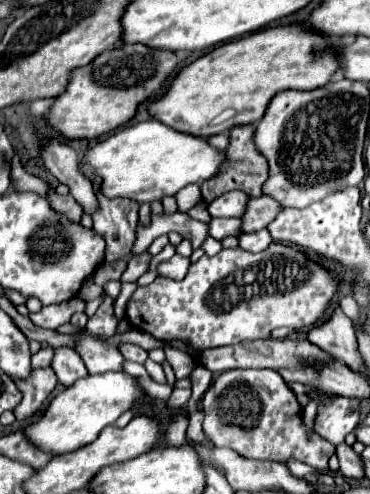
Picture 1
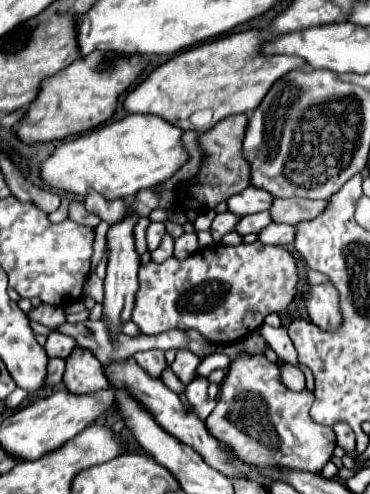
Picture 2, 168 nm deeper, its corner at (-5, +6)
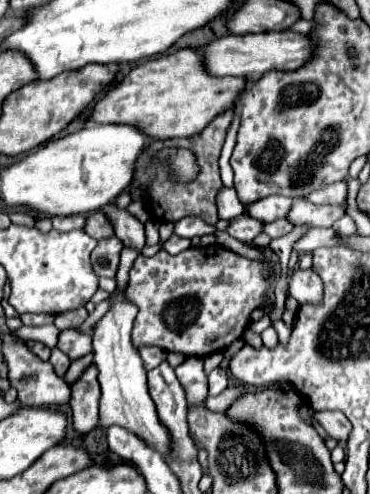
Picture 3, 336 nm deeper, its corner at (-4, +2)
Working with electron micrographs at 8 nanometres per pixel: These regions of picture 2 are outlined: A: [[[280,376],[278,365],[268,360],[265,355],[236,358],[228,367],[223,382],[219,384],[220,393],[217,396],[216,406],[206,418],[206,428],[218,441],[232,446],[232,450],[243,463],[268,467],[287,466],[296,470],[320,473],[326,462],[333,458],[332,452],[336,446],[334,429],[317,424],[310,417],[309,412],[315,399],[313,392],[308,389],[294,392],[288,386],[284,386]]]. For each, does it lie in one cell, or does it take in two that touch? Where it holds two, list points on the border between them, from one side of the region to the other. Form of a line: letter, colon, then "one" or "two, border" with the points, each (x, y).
A: one

